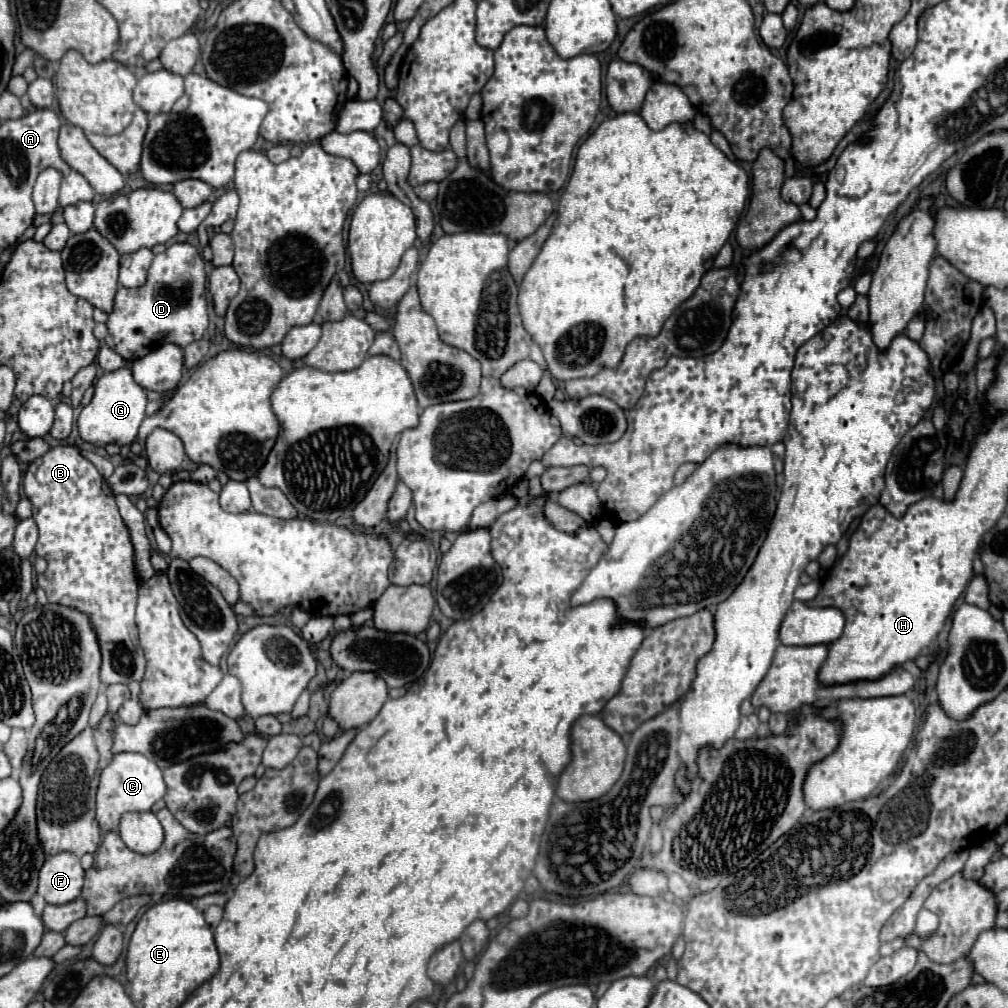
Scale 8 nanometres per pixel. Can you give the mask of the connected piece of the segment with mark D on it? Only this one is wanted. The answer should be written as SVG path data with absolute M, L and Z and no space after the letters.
M173 243L163 253L155 255L145 287L137 287L137 289L119 287L115 297L115 309L107 319L107 327L109 327L109 333L105 337L107 345L113 351L117 351L123 359L135 361L161 343L175 343L179 347L187 347L191 341L199 341L209 324L206 284L203 255L191 243Z

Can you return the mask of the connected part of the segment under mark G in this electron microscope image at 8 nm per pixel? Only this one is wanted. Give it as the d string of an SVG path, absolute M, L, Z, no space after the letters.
M123 367L119 371L103 373L103 377L95 383L95 393L89 405L85 405L77 419L77 429L83 441L105 447L109 443L115 445L131 445L137 437L137 429L145 419L147 393L133 381L131 369Z

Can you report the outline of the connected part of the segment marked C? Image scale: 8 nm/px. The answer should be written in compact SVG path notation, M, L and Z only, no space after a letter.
M117 753L113 761L101 771L97 789L97 823L103 831L117 831L123 813L151 811L151 807L163 799L165 783L157 763L141 753Z

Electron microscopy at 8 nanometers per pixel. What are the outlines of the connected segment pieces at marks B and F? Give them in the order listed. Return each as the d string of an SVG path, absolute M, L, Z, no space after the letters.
M57 445L27 467L23 477L23 489L33 505L33 521L39 527L39 543L35 551L47 561L45 573L37 575L37 585L47 593L49 603L65 605L87 613L91 627L97 633L103 657L101 683L111 685L141 681L145 673L145 655L141 651L135 627L137 591L141 581L135 571L135 549L129 531L119 515L115 495L109 491L107 481L87 459L81 457L75 445Z
M51 855L39 871L39 895L51 905L71 903L81 895L83 875L85 871L77 855Z

